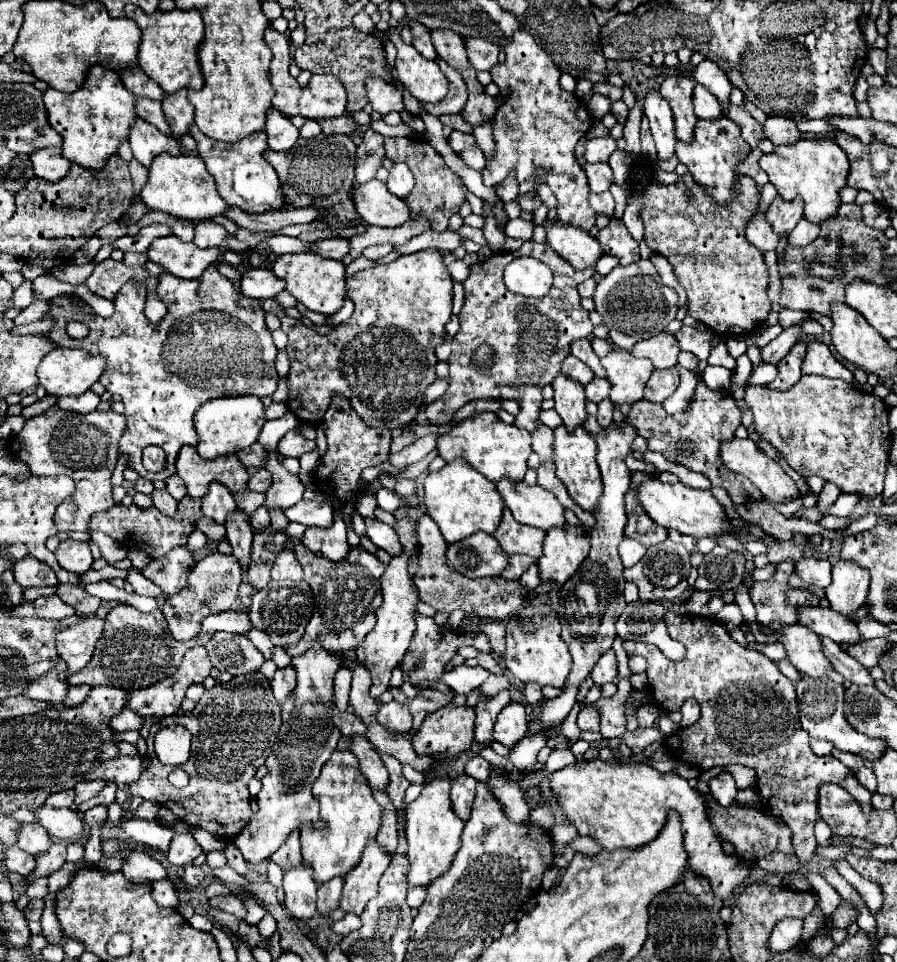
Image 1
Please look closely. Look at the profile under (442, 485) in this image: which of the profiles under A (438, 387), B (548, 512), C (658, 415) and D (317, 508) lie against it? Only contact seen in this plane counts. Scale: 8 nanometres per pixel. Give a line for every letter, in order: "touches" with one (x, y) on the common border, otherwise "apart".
A: apart
B: touches (500, 495)
C: apart
D: apart

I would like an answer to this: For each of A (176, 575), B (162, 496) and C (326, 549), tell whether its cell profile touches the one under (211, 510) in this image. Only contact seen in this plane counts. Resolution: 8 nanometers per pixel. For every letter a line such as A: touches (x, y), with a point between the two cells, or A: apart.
A: apart
B: apart
C: apart

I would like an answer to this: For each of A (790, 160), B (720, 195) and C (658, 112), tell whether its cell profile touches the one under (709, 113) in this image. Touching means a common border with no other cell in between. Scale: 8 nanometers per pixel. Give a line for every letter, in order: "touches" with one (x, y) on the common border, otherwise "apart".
A: apart
B: touches (710, 120)
C: apart

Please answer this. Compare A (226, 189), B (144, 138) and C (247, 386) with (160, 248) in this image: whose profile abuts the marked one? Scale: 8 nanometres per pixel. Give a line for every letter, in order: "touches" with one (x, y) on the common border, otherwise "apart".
A: apart
B: apart
C: touches (190, 278)

